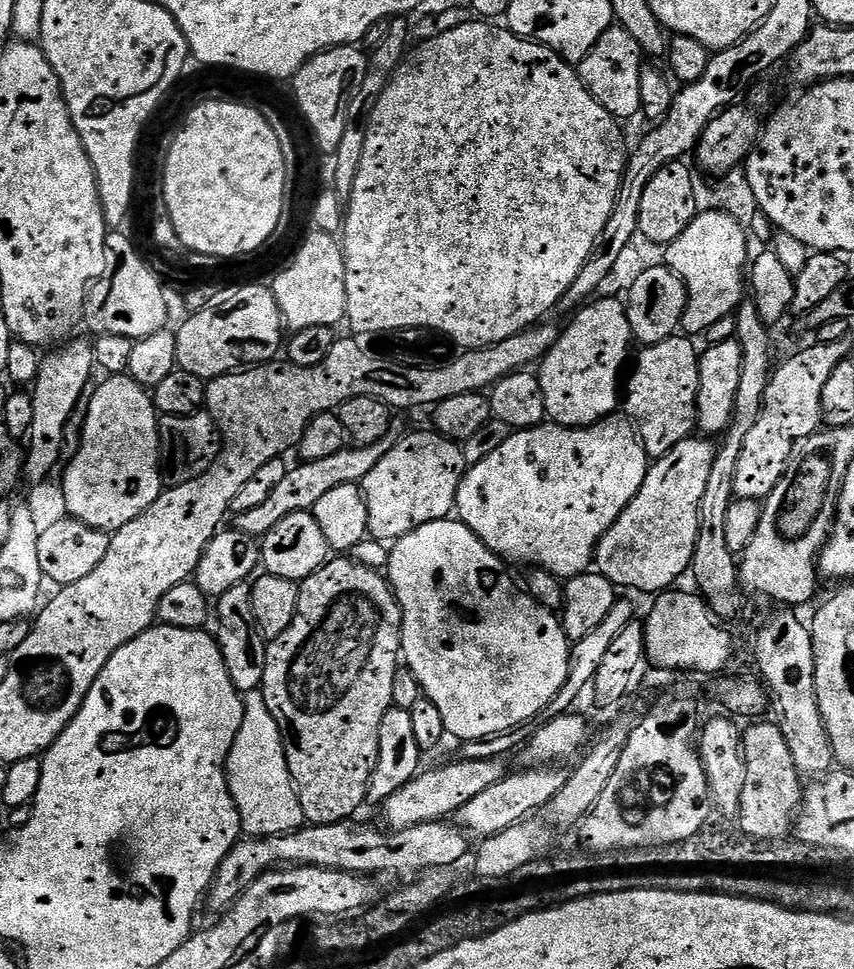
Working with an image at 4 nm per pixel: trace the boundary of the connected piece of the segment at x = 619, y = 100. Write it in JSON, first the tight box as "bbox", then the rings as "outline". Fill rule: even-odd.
{"bbox":[578,26,646,122],"outline":[[[613,26],[594,42],[590,54],[582,58],[578,65],[580,80],[590,90],[590,94],[601,104],[617,121],[625,122],[631,116],[641,115],[641,87],[639,79],[646,67],[644,51],[638,46],[638,41],[630,35],[630,30]]]}

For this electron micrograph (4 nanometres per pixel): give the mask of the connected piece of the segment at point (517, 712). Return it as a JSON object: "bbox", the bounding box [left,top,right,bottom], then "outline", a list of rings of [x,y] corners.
{"bbox":[386,518,570,742],"outline":[[[458,518],[426,522],[426,526],[418,526],[418,530],[410,530],[410,534],[395,541],[390,548],[386,579],[392,585],[392,593],[396,596],[402,614],[400,650],[403,663],[412,671],[414,678],[418,678],[423,699],[434,702],[434,706],[438,706],[438,711],[442,713],[442,722],[446,722],[448,736],[452,738],[457,736],[460,742],[487,740],[490,736],[501,736],[512,728],[519,728],[532,722],[528,720],[543,714],[546,706],[550,706],[550,702],[558,694],[558,690],[562,690],[568,677],[570,641],[564,633],[561,617],[542,607],[533,596],[522,590],[521,585],[519,588],[515,578],[508,573],[508,568],[509,565],[495,556]]]}

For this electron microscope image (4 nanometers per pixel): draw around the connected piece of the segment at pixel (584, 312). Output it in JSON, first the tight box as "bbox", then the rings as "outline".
{"bbox":[538,296,634,428],"outline":[[[608,296],[605,300],[601,298],[593,299],[591,302],[583,305],[571,317],[572,320],[568,324],[568,329],[565,327],[561,331],[560,336],[556,340],[556,345],[549,350],[544,359],[539,361],[538,375],[540,377],[540,385],[542,386],[542,394],[544,395],[544,401],[546,402],[546,416],[553,424],[560,424],[563,428],[589,428],[590,425],[596,424],[600,420],[605,420],[607,416],[613,415],[618,408],[618,400],[616,404],[616,383],[620,380],[620,367],[624,364],[624,359],[628,356],[628,347],[634,344],[634,337],[632,335],[632,327],[628,321],[628,313],[626,311],[626,304],[623,299],[615,300],[614,297]]]}

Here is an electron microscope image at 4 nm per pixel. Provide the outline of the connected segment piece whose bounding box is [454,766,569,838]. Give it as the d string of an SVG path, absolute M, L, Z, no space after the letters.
M530 766L524 770L526 772L516 772L513 776L512 773L505 774L501 780L494 782L494 786L482 790L482 794L470 798L466 806L459 808L454 817L455 823L473 837L487 838L529 819L539 813L536 812L539 808L547 809L562 786L566 786L569 773L562 769L560 766Z

